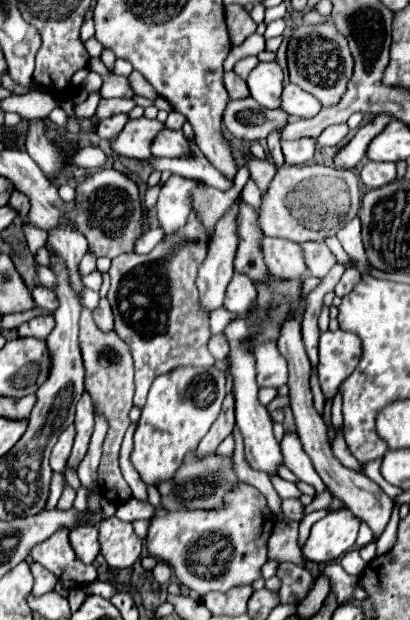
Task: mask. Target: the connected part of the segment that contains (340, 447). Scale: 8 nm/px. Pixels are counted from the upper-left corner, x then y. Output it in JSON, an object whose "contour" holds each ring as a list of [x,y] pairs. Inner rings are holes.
{"contour":[[[341,432],[335,436],[335,442],[331,444],[331,450],[333,450],[333,456],[335,456],[343,466],[353,468],[353,470],[355,470],[355,466],[361,466],[361,462],[357,462],[357,460],[353,458],[353,454],[349,452],[349,448],[345,440],[343,440],[343,434],[341,434]]]}

